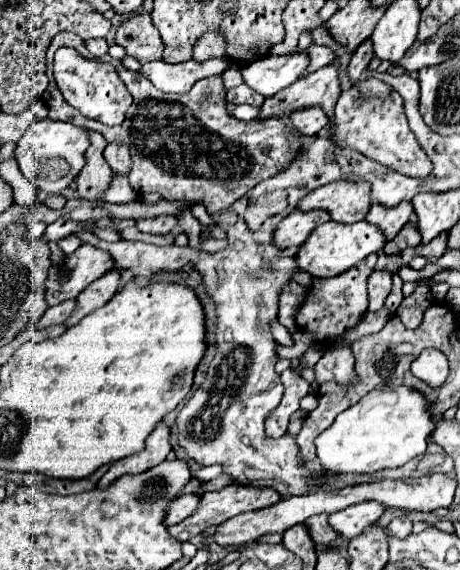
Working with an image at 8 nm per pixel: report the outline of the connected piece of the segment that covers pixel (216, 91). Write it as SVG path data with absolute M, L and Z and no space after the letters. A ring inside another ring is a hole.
M58 33L52 39L46 53L50 85L44 93L44 103L50 111L48 117L70 121L74 125L86 125L88 129L102 133L110 143L128 145L132 167L126 177L136 193L156 191L166 201L198 201L204 203L212 215L216 211L228 209L256 183L278 173L300 151L298 139L288 131L280 117L272 117L270 121L242 121L232 117L226 109L226 87L222 83L222 73L218 77L196 81L196 85L184 95L170 95L154 89L154 85L150 85L150 81L146 81L140 71L128 71L122 61L116 61L110 55L94 59L116 67L120 79L132 93L134 103L120 125L110 127L88 119L64 101L52 77L52 59L60 47L74 47L80 55L92 59L84 41L76 33Z

